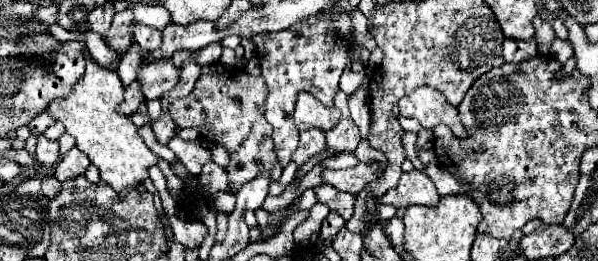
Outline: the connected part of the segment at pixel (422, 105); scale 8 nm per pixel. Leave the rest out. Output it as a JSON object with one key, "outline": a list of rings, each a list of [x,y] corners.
{"outline":[[[421,87],[415,89],[413,93],[405,95],[399,99],[399,109],[403,117],[413,117],[417,119],[425,129],[433,129],[439,123],[445,123],[451,127],[451,131],[457,137],[465,137],[467,131],[459,121],[457,109],[445,101],[443,95],[439,95],[437,89],[433,87]]]}

